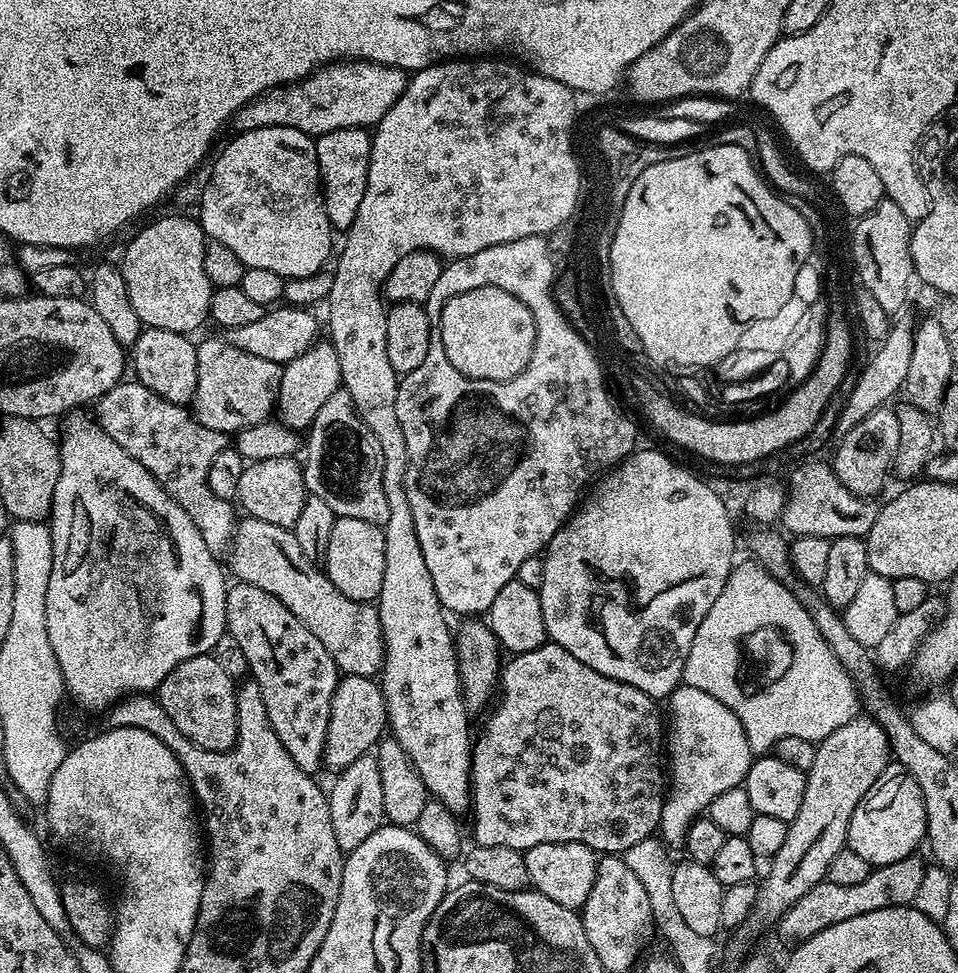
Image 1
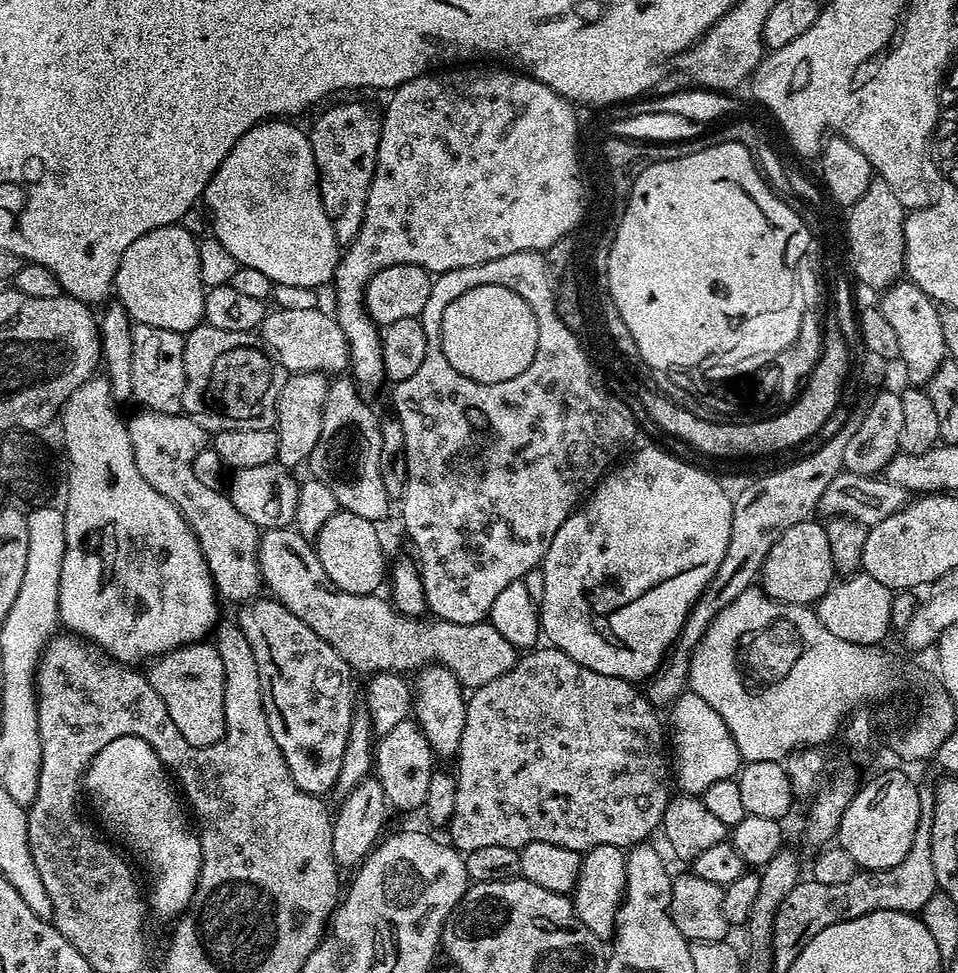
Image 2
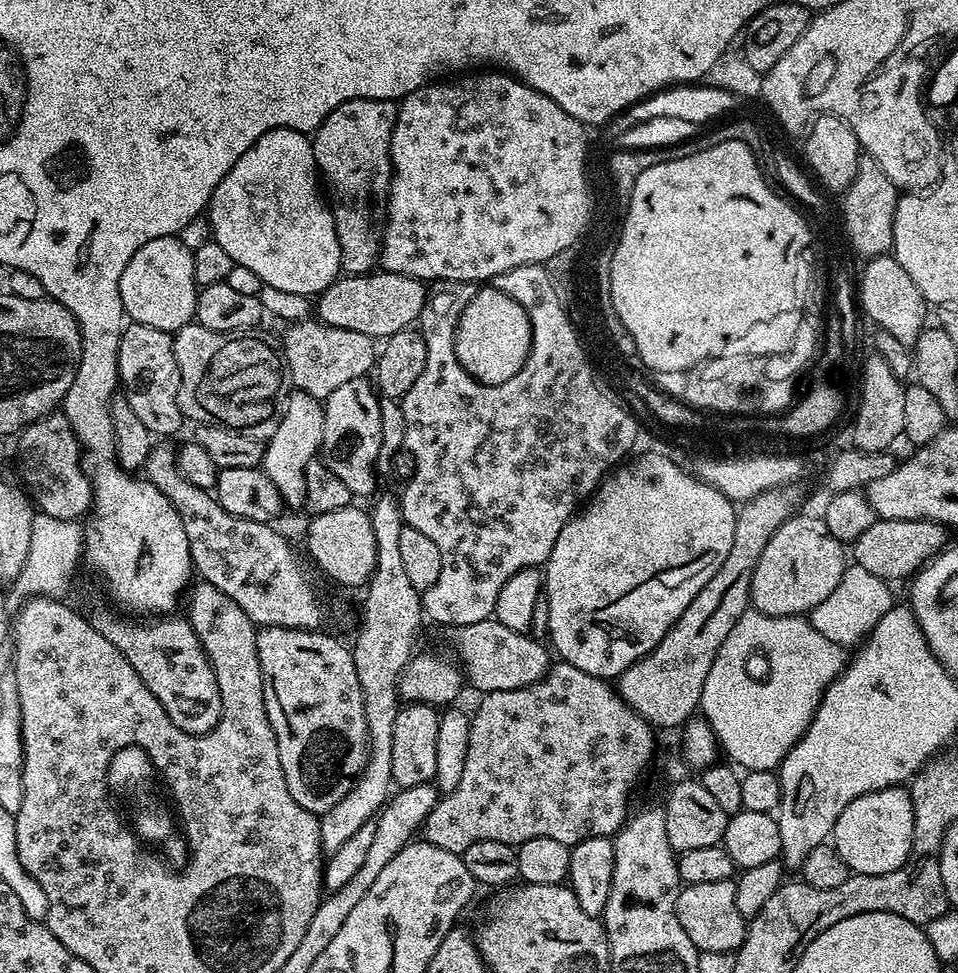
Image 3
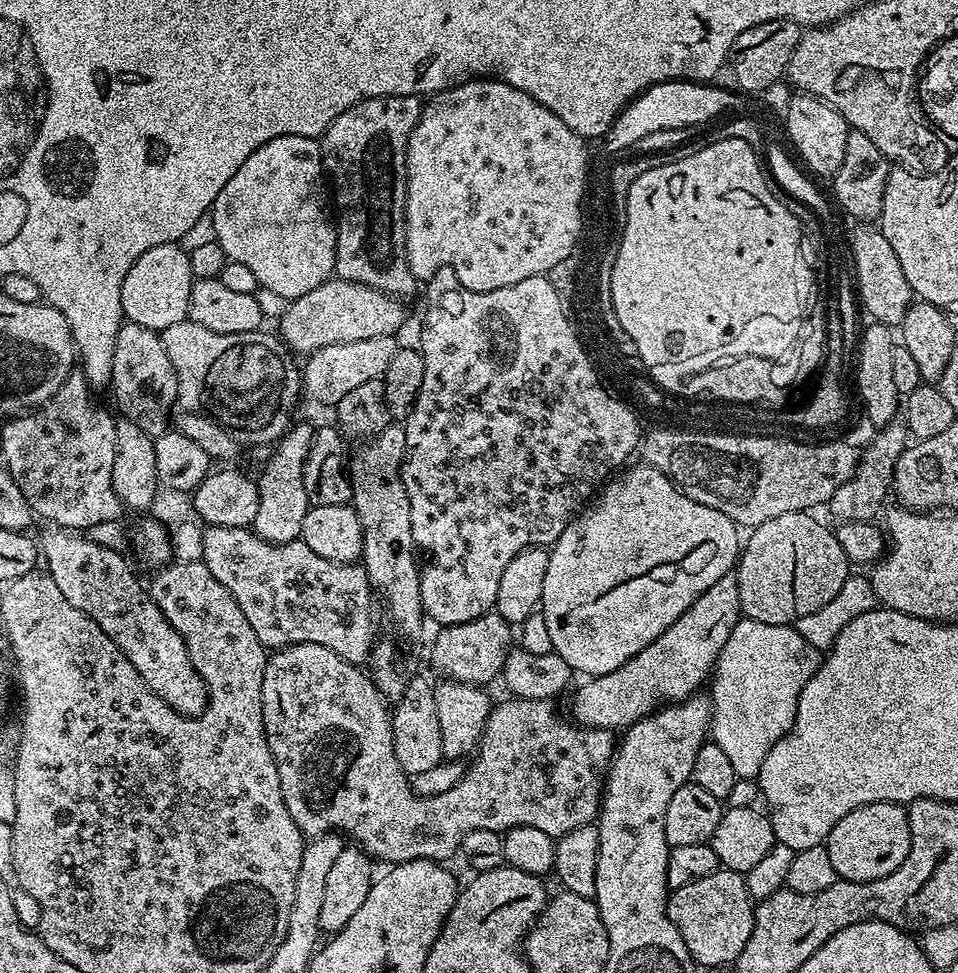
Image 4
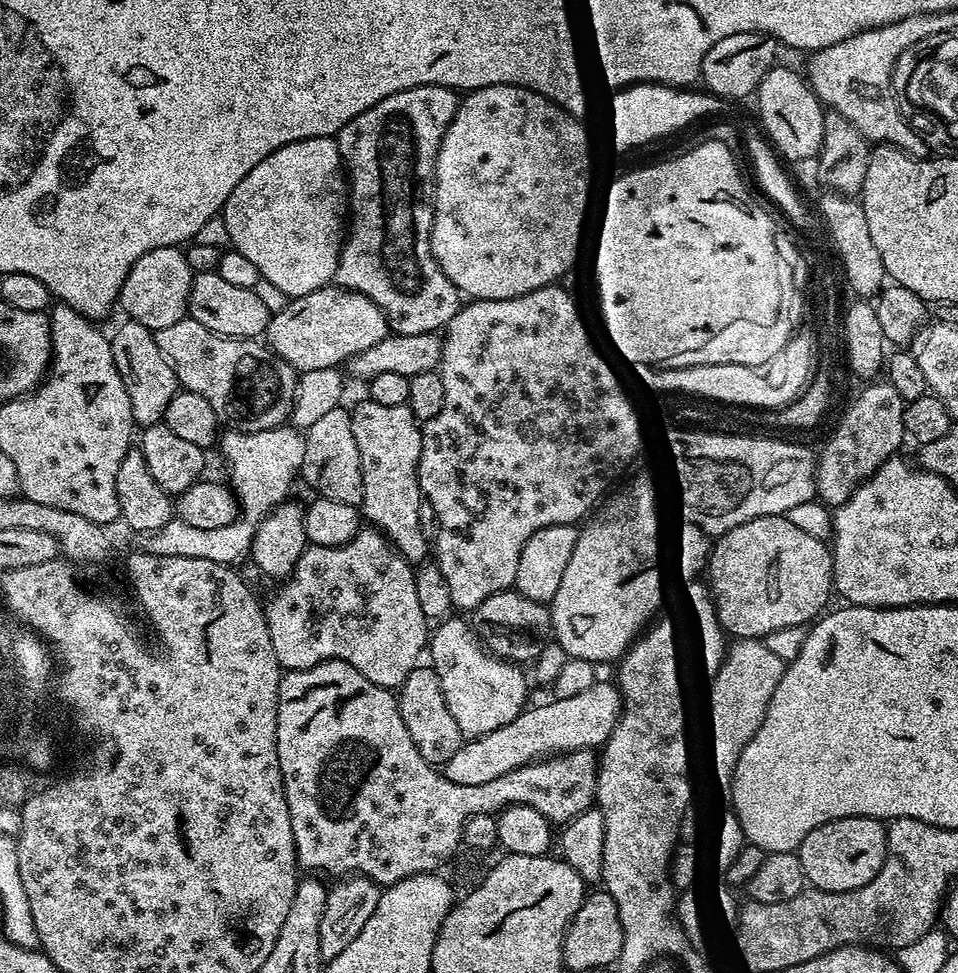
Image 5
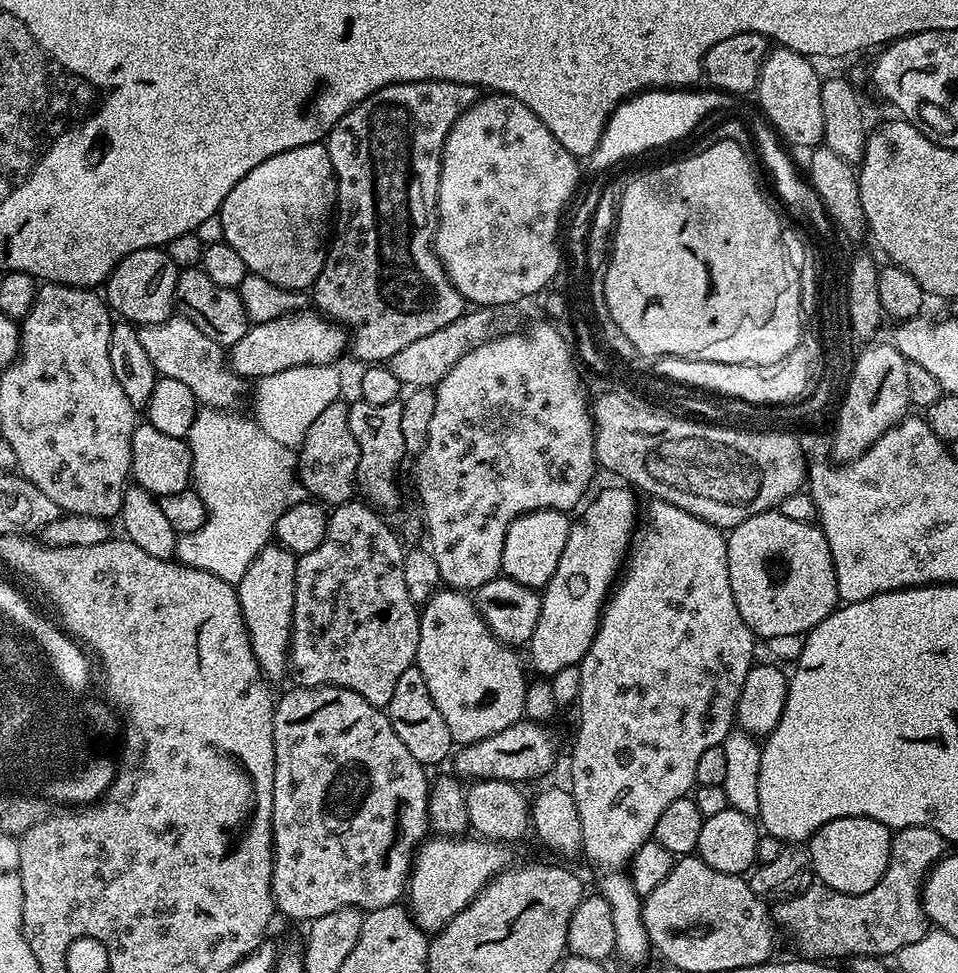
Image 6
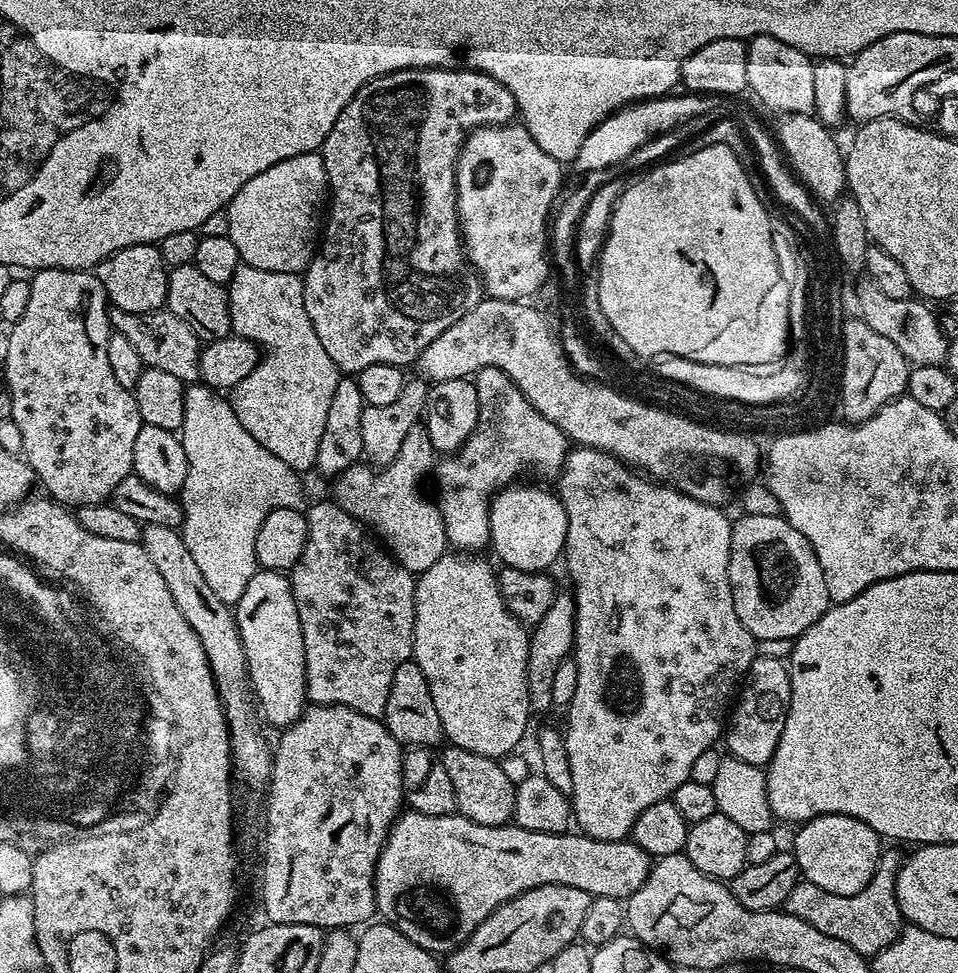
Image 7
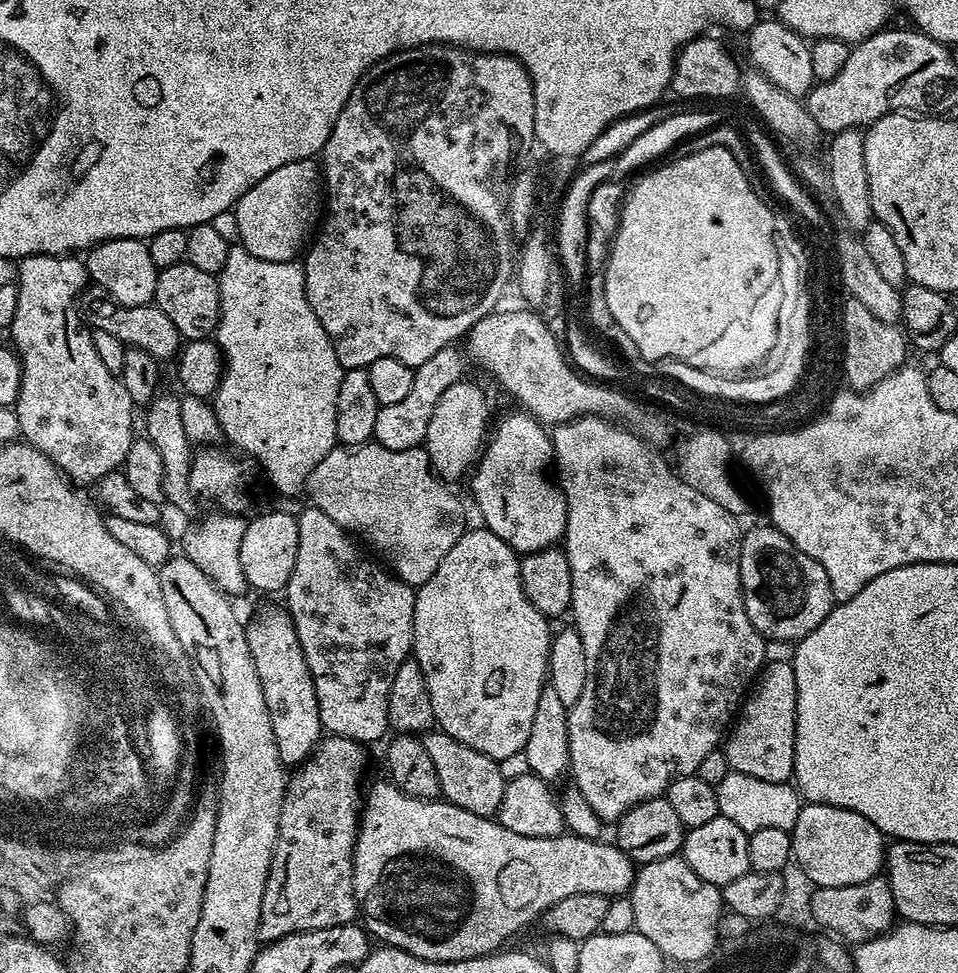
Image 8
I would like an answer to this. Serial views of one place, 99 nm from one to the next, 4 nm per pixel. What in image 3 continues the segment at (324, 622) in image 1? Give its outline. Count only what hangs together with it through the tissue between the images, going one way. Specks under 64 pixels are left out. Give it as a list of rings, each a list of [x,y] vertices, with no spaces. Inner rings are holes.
[[[495,618],[474,622],[470,626],[452,628],[450,634],[453,646],[460,651],[459,659],[462,661],[462,671],[467,683],[473,684],[478,690],[477,693],[518,690],[536,684],[548,673],[549,649],[544,649],[544,644],[539,639],[510,630],[510,626],[502,626],[502,622]]]

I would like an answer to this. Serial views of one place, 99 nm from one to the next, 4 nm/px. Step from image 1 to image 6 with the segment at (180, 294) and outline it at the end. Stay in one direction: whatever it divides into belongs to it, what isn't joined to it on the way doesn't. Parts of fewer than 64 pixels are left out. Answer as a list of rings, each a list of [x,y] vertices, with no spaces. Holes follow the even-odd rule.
[[[143,248],[132,252],[116,265],[106,281],[107,303],[117,317],[133,325],[160,324],[173,315],[177,275],[176,263],[168,257],[167,251]]]

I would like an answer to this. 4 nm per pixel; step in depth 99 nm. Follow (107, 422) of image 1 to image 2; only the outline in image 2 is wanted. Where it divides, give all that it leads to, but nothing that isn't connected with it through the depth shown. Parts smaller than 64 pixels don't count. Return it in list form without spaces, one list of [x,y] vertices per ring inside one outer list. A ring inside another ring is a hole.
[[[136,410],[131,417],[127,417],[128,433],[134,450],[134,462],[158,490],[175,508],[184,516],[184,520],[192,528],[193,534],[198,538],[200,549],[209,559],[208,569],[212,575],[212,582],[216,585],[217,593],[228,600],[247,602],[257,599],[262,592],[260,579],[260,561],[252,560],[215,560],[215,556],[228,556],[232,552],[232,544],[240,540],[248,540],[254,536],[254,529],[249,520],[241,520],[235,514],[229,516],[200,516],[200,496],[202,489],[198,477],[194,474],[194,458],[209,443],[209,433],[198,426],[186,415],[158,414],[147,410]]]

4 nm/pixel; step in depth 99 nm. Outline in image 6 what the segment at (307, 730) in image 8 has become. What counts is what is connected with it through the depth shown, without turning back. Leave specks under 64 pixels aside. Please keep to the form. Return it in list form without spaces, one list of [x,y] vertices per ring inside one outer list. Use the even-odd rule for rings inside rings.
[[[268,542],[260,549],[254,562],[250,562],[240,583],[235,585],[252,652],[260,664],[260,671],[269,677],[278,675],[284,664],[286,668],[292,610],[296,601],[296,561],[297,557],[289,549],[279,543]]]

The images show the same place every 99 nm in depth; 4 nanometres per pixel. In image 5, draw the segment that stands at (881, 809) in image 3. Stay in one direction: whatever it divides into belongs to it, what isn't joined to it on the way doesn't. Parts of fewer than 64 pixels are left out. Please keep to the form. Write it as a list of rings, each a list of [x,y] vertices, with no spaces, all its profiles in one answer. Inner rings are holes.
[[[847,816],[841,820],[827,825],[823,829],[820,840],[820,852],[818,859],[823,879],[829,880],[831,887],[837,892],[849,892],[855,888],[866,886],[871,880],[876,879],[885,871],[884,863],[888,860],[888,832],[885,821],[876,820],[870,816]]]

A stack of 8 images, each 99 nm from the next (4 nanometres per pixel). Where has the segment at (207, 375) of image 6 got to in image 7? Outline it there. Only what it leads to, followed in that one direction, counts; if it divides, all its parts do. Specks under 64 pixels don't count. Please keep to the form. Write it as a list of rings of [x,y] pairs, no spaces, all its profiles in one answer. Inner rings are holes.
[[[112,308],[110,312],[112,327],[115,332],[122,334],[138,350],[138,358],[150,368],[166,370],[174,374],[174,378],[192,382],[200,375],[200,353],[202,341],[178,318],[167,310],[129,310]]]

